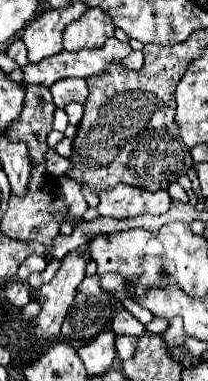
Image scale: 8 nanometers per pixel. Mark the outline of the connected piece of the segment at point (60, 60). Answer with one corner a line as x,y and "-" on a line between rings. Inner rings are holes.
111,37
103,47
99,49
81,49
75,53
61,51
53,57
47,57
45,61
33,63
25,67
25,79
23,83
37,83
51,87
59,79
67,77
93,77
97,73
105,71
105,65
115,63
121,65
121,61
131,53
131,47
127,43
117,41

